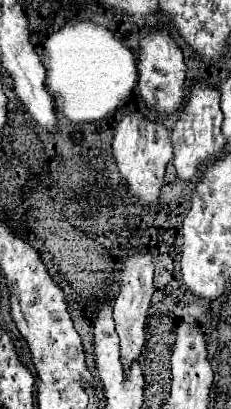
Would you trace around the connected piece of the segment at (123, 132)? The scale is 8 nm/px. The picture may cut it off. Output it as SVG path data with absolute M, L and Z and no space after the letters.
M126 111L116 125L114 131L114 157L118 163L118 169L122 177L128 183L128 191L136 195L142 203L152 205L158 201L160 187L164 183L164 171L168 161L172 159L172 143L170 143L170 131L158 123L148 119L140 111Z

